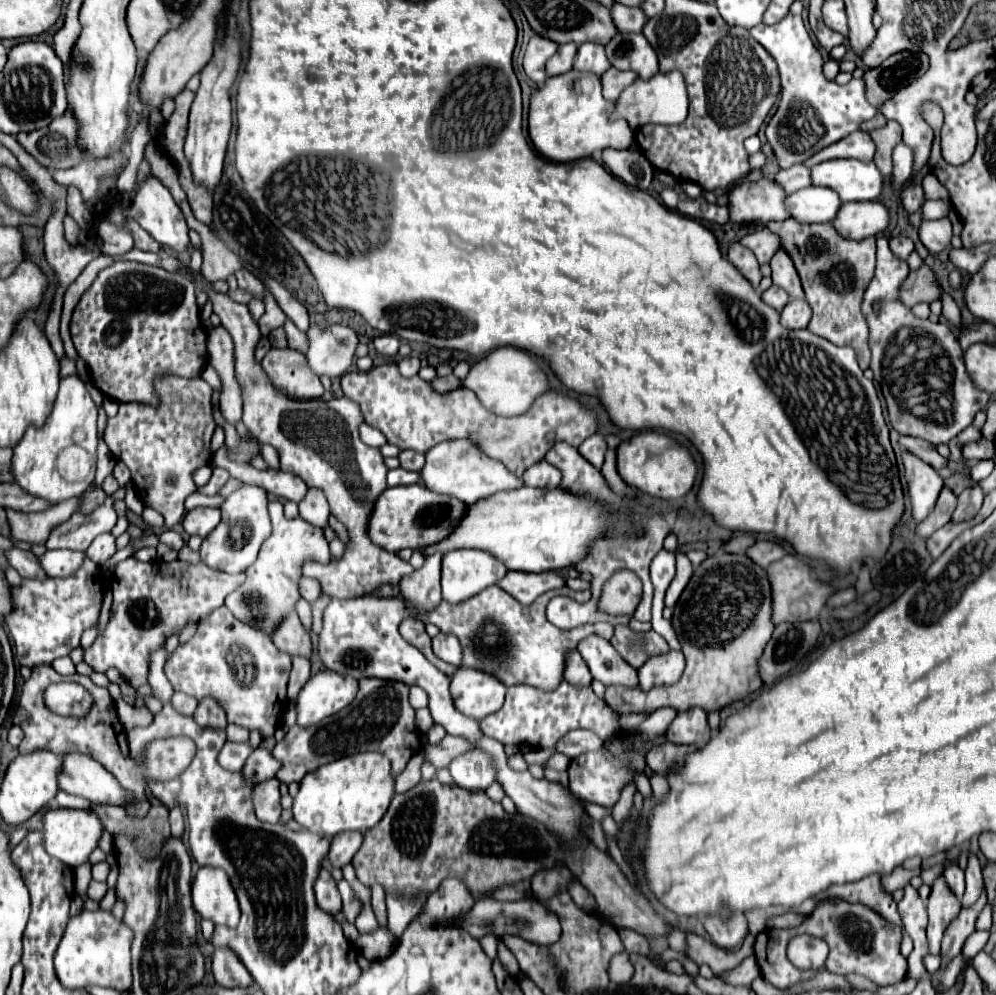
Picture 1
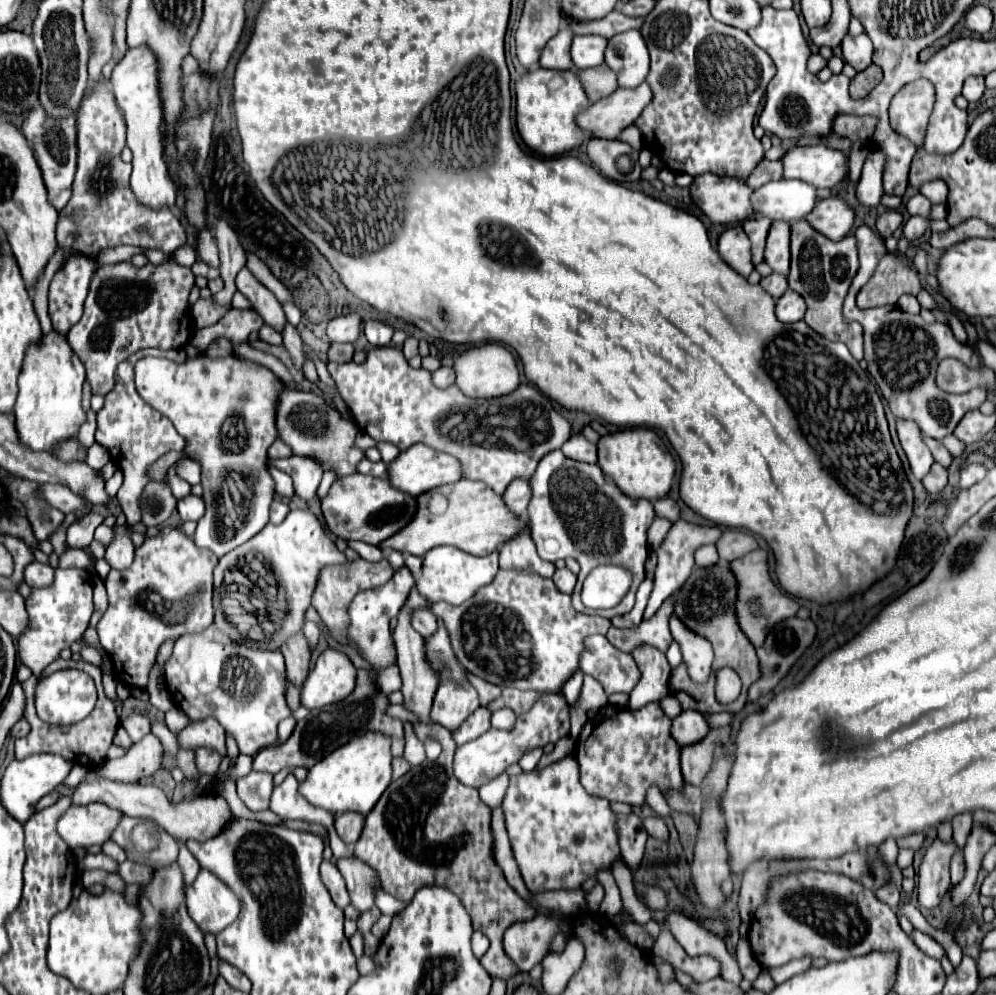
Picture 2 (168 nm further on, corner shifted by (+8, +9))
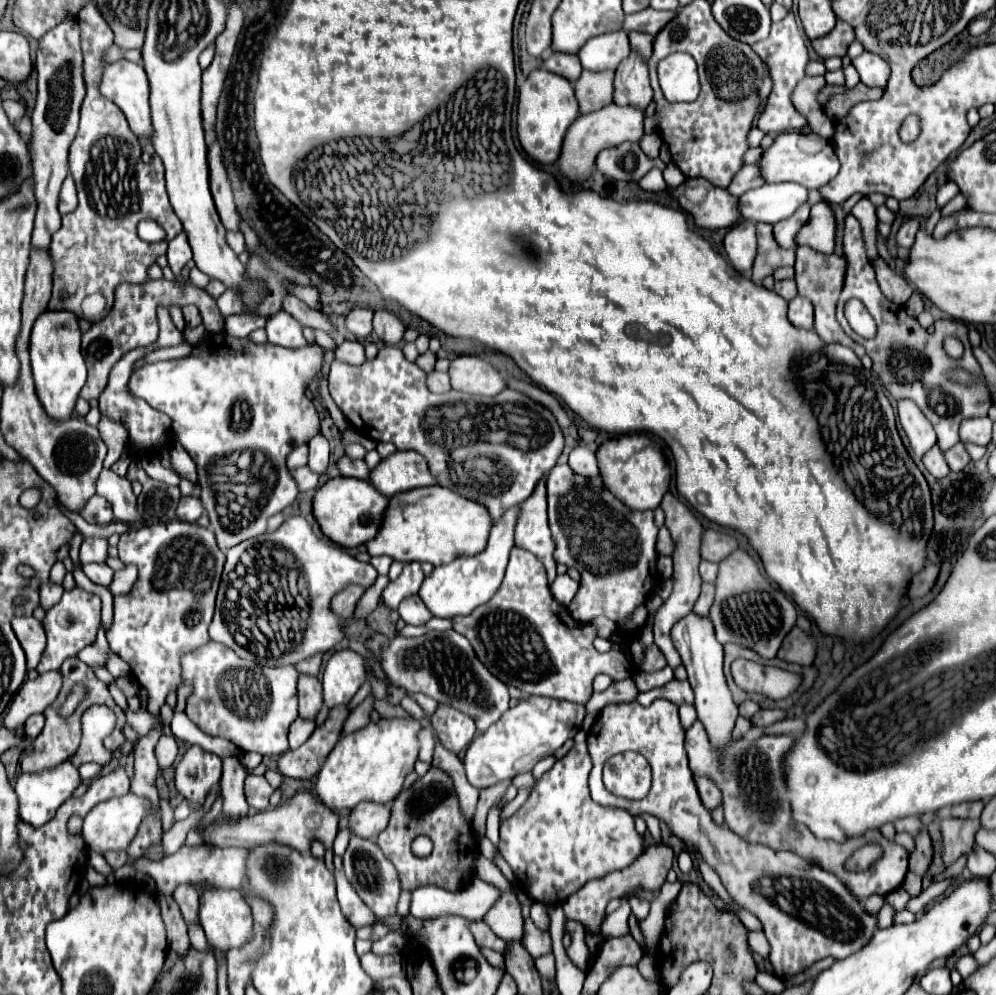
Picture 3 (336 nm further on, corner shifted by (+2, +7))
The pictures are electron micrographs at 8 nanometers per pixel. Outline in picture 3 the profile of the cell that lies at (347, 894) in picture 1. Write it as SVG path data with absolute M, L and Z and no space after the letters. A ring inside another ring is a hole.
M358 836L350 838L350 844L344 852L344 874L346 874L348 882L352 882L354 890L362 898L362 902L378 918L396 914L396 904L398 904L398 896L400 896L398 874L396 874L396 868L392 866L392 862L388 862L386 856L382 854L382 850L374 844L374 840L364 840Z

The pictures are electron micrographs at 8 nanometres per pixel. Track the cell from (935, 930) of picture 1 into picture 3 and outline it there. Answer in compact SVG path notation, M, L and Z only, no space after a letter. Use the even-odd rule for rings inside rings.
M946 818L940 824L942 830L942 862L944 866L952 866L962 854L970 852L974 846L974 834L980 830L978 820L958 820Z

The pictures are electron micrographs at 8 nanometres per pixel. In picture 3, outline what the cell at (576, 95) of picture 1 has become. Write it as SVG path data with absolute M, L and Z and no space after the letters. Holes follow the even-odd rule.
M544 68L530 72L518 92L518 140L522 148L540 164L552 164L558 160L564 134L568 126L580 116L574 86L558 74Z

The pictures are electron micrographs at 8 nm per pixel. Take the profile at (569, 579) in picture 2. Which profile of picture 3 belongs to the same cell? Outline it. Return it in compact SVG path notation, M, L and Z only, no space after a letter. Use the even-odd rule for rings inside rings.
M568 574L558 576L558 578L552 582L552 586L550 586L554 598L556 598L560 604L564 604L564 606L568 606L568 604L572 602L572 598L574 598L574 594L577 593L578 587L579 582L572 580Z

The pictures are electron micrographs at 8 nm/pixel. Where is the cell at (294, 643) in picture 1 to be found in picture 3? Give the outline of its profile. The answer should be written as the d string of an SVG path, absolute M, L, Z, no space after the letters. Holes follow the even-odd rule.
M300 674L298 676L298 702L300 702L300 716L314 718L322 706L322 684L316 676Z

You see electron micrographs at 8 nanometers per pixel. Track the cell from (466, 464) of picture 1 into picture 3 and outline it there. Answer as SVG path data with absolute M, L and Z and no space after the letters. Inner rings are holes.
M412 450L394 452L384 458L370 474L370 482L380 494L392 498L394 494L408 492L414 488L426 488L438 484L434 474L428 470L428 462L424 462L422 454Z

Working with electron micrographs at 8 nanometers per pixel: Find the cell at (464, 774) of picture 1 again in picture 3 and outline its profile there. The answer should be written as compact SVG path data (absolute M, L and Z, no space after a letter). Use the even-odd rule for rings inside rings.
M524 696L514 708L508 708L506 714L492 724L486 732L478 734L466 754L464 768L468 782L484 790L504 780L512 780L522 772L530 772L536 762L546 756L552 756L568 738L580 730L584 720L584 706L568 700L554 700L544 696Z

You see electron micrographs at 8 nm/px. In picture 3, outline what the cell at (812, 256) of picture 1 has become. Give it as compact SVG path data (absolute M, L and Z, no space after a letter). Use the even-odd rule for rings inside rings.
M798 246L798 250L796 250L796 284L798 284L798 294L808 298L814 304L814 314L816 314L814 330L820 334L820 338L824 342L838 342L838 344L850 346L862 358L866 354L866 350L860 344L856 344L850 336L846 336L836 320L836 304L838 304L840 290L844 288L846 264L848 262L844 262L844 256L820 254L820 252L812 250L810 246Z

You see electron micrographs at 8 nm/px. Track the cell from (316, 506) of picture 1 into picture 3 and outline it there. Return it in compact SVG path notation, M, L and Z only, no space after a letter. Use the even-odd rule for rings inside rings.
M316 434L310 442L308 442L308 448L310 448L310 456L308 456L308 468L322 476L326 474L328 470L328 458L330 458L330 448L328 448L328 440L322 436L322 434Z

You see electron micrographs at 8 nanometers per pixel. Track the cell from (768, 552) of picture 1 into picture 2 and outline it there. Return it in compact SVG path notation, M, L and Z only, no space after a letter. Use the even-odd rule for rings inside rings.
M724 530L716 542L718 556L720 556L720 560L726 560L726 562L736 560L738 556L742 556L750 550L756 550L756 548L758 548L758 544L752 538L752 534L742 532L742 530Z

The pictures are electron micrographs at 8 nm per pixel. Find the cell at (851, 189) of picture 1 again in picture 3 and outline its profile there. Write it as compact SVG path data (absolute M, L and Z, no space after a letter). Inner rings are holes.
M786 132L774 138L774 144L764 150L764 156L760 160L762 176L768 184L772 182L798 182L806 186L808 190L826 186L840 170L838 156L832 148L832 144L824 138L820 138L814 132Z

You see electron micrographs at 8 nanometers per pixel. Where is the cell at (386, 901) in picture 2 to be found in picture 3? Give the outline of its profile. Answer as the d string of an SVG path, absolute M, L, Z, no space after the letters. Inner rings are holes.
M472 878L460 892L448 892L438 886L420 886L418 896L412 898L412 916L426 920L456 914L468 920L482 920L496 902L496 896L498 890L480 878Z

